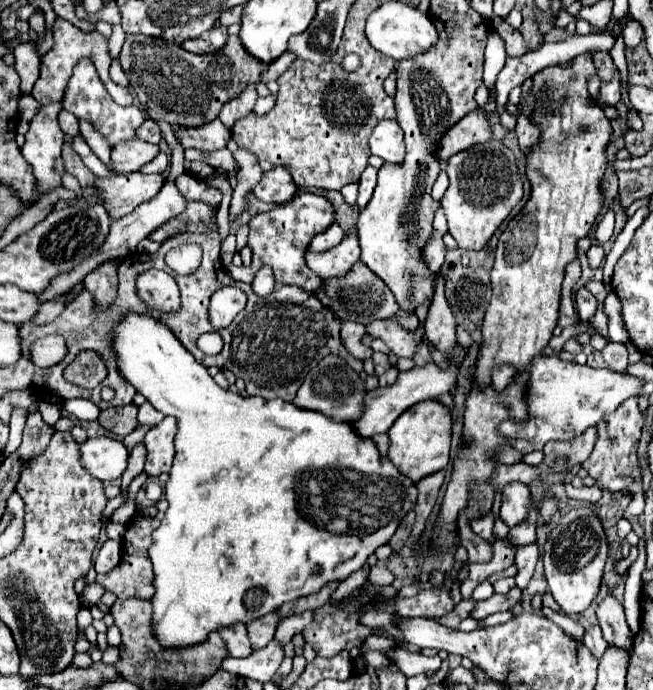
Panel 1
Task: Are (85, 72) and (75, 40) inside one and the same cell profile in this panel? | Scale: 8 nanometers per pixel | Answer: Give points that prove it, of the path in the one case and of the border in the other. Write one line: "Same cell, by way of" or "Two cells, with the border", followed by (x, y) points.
Two cells, with the border (62, 101), (76, 64), (82, 58), (90, 57), (111, 98), (119, 106), (126, 107), (133, 104)

